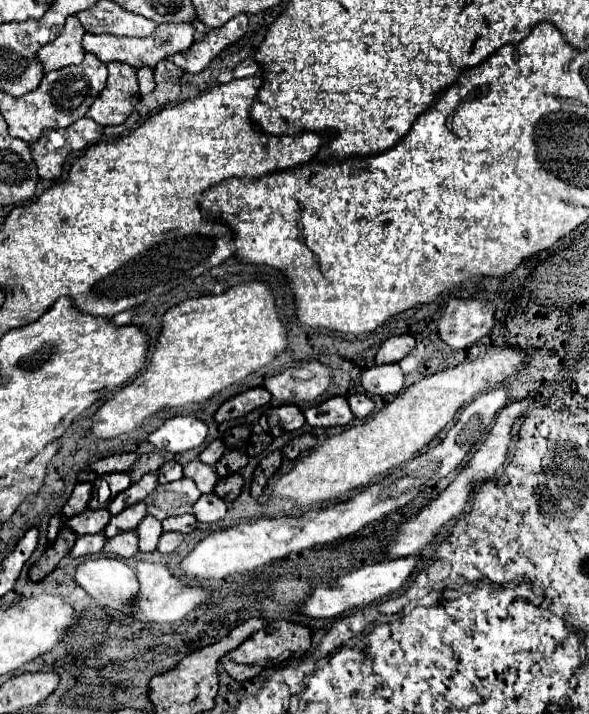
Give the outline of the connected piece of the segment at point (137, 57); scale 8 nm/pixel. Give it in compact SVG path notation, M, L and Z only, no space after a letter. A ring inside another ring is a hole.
M167 23L167 25L157 25L157 29L153 31L153 35L151 35L151 37L143 37L143 39L85 33L85 35L83 35L83 49L89 51L89 53L95 53L103 63L121 61L121 63L127 63L127 65L137 67L137 69L139 69L139 67L155 67L155 65L157 65L159 61L163 61L165 57L187 51L187 49L191 47L191 43L193 43L193 35L195 35L195 27L193 27L191 23L179 23L179 25Z

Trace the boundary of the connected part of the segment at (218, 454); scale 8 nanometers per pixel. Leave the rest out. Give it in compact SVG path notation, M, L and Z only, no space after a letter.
M215 439L215 441L211 441L211 443L207 445L207 449L199 455L199 459L201 459L203 463L215 465L215 463L223 457L223 453L225 453L225 451L227 451L227 447L225 447L223 439Z

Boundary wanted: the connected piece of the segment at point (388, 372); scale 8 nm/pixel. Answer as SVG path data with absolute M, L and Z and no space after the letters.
M397 363L377 365L363 373L361 383L369 395L397 395L405 387L405 375Z

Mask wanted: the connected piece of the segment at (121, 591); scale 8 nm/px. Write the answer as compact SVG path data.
M103 553L99 555L89 555L85 557L79 565L77 565L77 571L75 571L75 581L95 599L99 601L105 601L105 605L113 611L121 611L121 613L129 613L129 601L131 597L137 593L137 577L135 577L135 571L119 557L107 557Z

